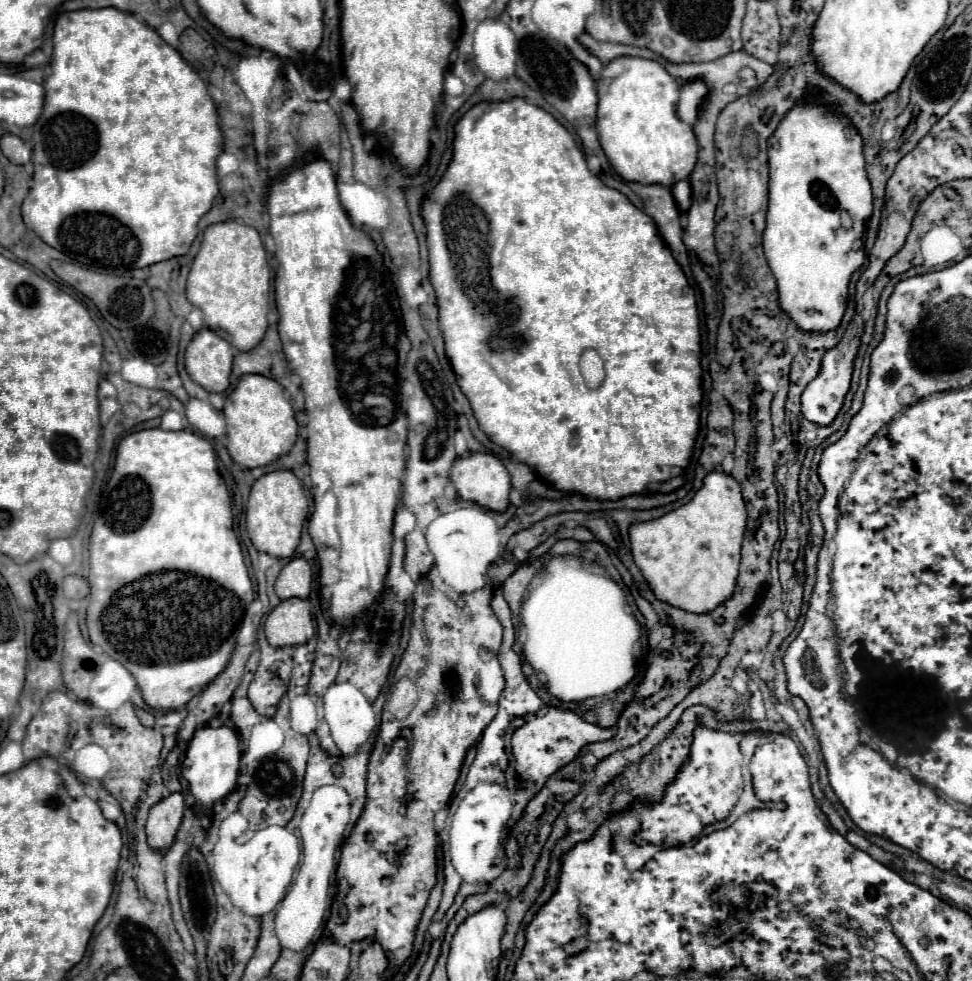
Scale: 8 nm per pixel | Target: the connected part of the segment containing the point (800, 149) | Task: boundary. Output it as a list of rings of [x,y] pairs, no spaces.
[[[813,89],[797,99],[795,107],[787,111],[767,145],[771,179],[763,251],[777,279],[779,305],[803,331],[831,331],[841,323],[845,313],[849,279],[865,261],[865,251],[853,249],[853,243],[863,239],[867,221],[873,213],[873,195],[865,173],[863,139],[835,105],[823,101],[821,89]]]

